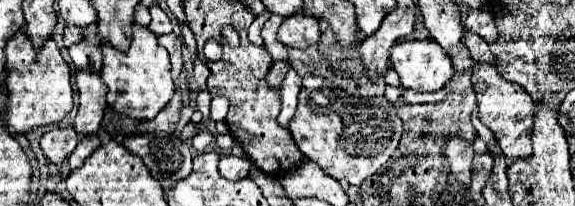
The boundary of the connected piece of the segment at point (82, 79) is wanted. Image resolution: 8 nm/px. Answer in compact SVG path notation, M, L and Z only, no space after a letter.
M76 72L76 86L80 94L80 108L74 120L74 130L80 136L98 132L106 114L106 90L100 72Z

